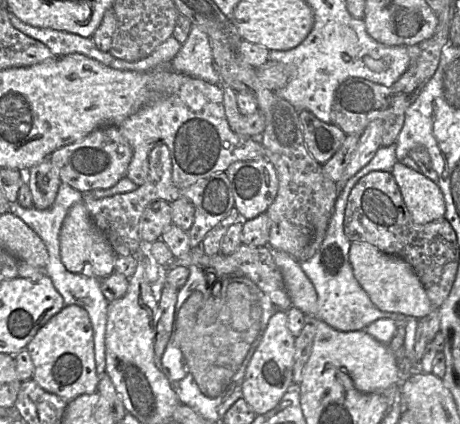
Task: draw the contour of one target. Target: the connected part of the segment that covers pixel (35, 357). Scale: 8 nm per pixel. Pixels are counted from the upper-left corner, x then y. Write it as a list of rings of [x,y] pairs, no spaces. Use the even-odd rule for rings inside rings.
[[[65,305],[35,334],[26,347],[34,364],[34,380],[43,390],[70,402],[83,394],[97,392],[100,377],[96,371],[93,328],[87,311]]]

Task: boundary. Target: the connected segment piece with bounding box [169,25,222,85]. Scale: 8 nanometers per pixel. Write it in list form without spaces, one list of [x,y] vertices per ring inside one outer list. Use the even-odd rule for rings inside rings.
[[[193,25],[188,40],[169,65],[170,70],[220,85],[221,77],[215,68],[209,38]]]

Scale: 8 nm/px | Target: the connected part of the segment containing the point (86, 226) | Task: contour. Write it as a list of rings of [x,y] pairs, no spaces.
[[[75,203],[67,212],[61,226],[60,256],[65,268],[72,273],[89,273],[103,279],[115,270],[117,255],[104,233],[93,223],[85,203]]]

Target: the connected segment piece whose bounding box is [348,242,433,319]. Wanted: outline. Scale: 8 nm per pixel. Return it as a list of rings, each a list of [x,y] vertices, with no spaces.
[[[351,242],[348,259],[354,277],[379,310],[416,319],[422,319],[432,311],[432,304],[422,283],[404,259],[384,253],[366,242]]]

